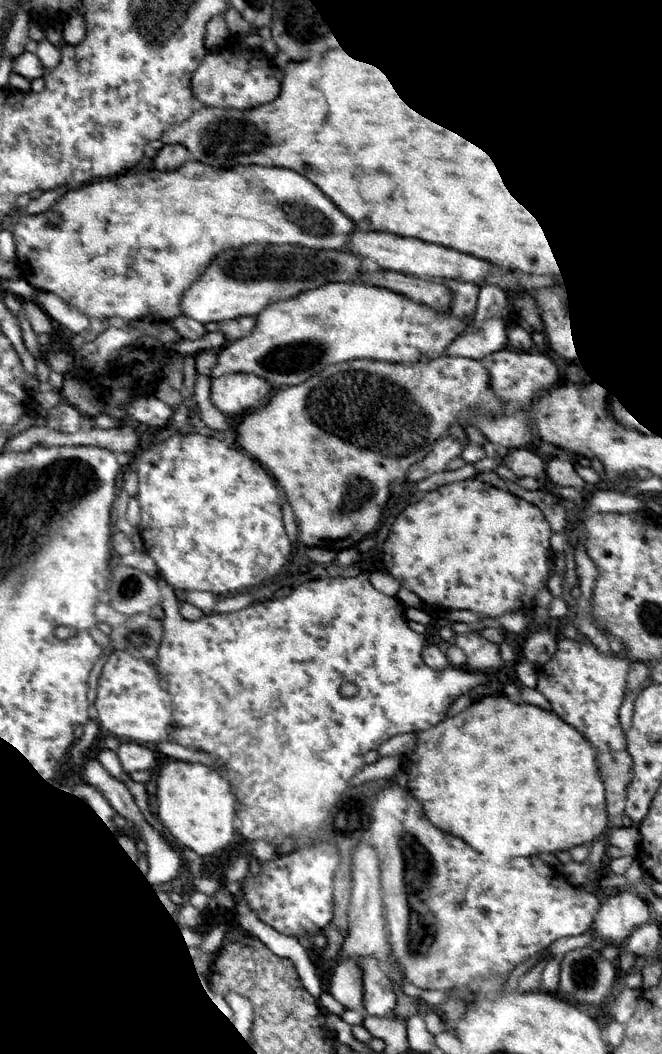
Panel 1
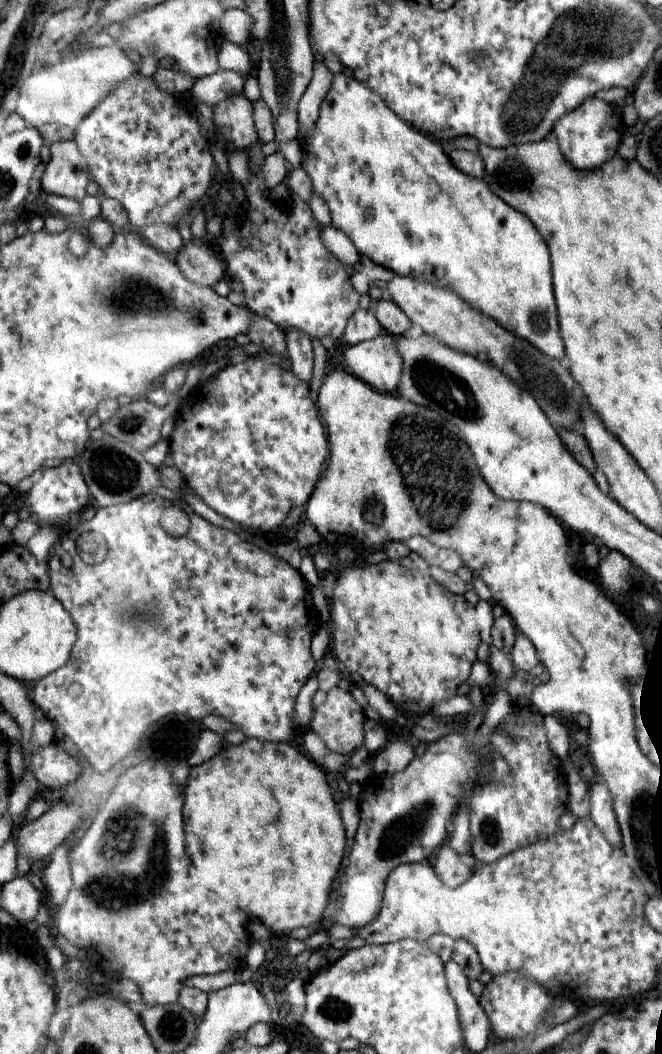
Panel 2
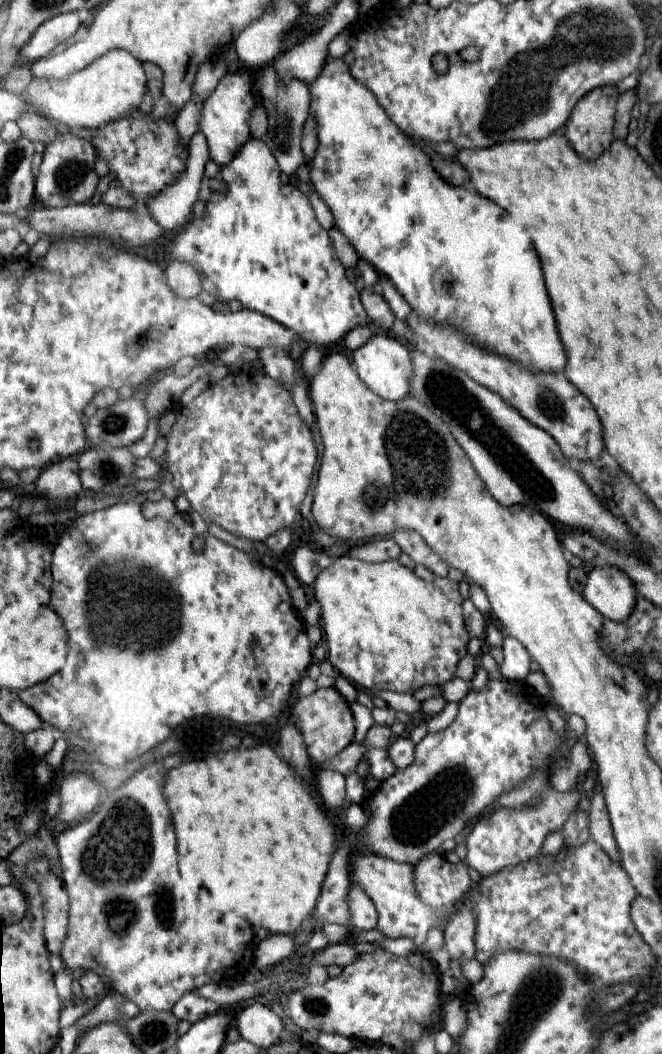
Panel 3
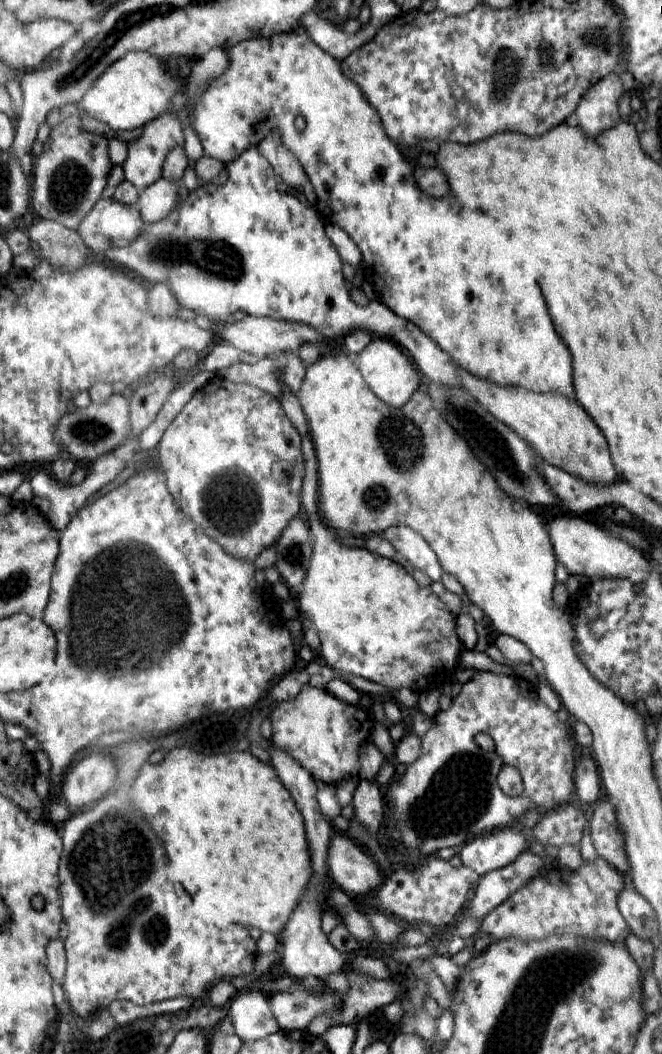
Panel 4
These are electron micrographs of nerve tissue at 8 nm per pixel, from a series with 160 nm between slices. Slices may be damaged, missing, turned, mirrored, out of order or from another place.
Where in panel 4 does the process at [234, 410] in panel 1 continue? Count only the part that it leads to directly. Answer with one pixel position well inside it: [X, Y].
[384, 367]

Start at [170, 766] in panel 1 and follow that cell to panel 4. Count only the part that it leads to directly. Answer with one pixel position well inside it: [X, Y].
[20, 653]

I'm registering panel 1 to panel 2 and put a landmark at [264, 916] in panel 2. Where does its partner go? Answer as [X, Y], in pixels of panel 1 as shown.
[561, 848]

